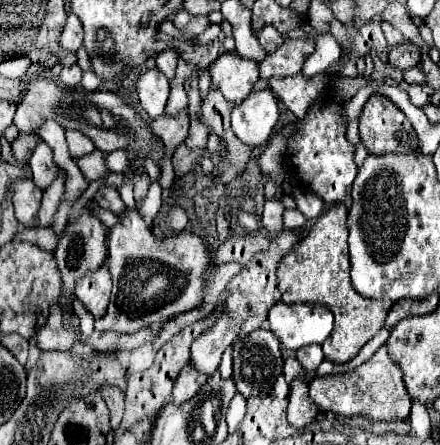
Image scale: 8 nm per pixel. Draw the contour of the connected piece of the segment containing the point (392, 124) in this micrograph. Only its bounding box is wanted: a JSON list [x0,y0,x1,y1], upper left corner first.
[359,95,419,155]

